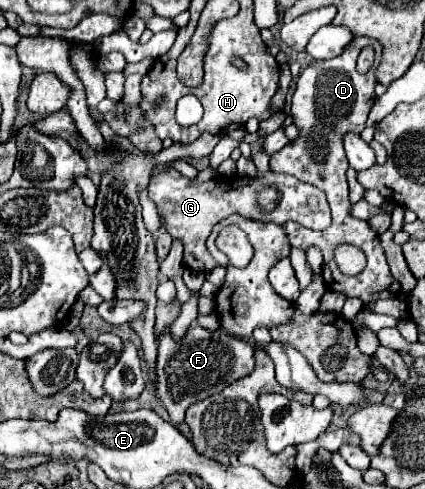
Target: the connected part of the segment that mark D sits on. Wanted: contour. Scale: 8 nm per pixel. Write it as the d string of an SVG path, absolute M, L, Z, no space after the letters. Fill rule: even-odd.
M357 36L351 40L351 44L343 50L341 56L309 64L303 70L303 74L297 78L297 90L293 94L293 104L291 104L291 116L293 116L293 124L299 130L299 136L289 146L275 152L269 162L271 172L293 174L299 180L313 184L325 192L329 206L331 206L331 216L333 216L333 222L327 230L315 232L315 230L303 228L297 222L288 221L285 223L285 231L293 248L307 252L311 246L315 246L321 250L323 262L325 262L323 280L329 290L345 292L347 296L357 296L365 304L377 300L379 292L393 284L393 276L389 272L385 252L379 244L379 234L373 232L365 220L351 216L349 186L347 186L349 164L347 164L345 148L343 148L343 132L361 134L361 130L365 128L367 114L375 100L375 90L373 90L377 84L375 68L381 64L381 58L383 58L383 44L379 44L379 40L367 38L367 36ZM367 44L371 44L375 48L375 64L367 74L357 74L355 60L359 56L359 50ZM341 242L359 246L367 256L367 268L363 272L359 272L357 276L341 274L333 260L333 248Z

